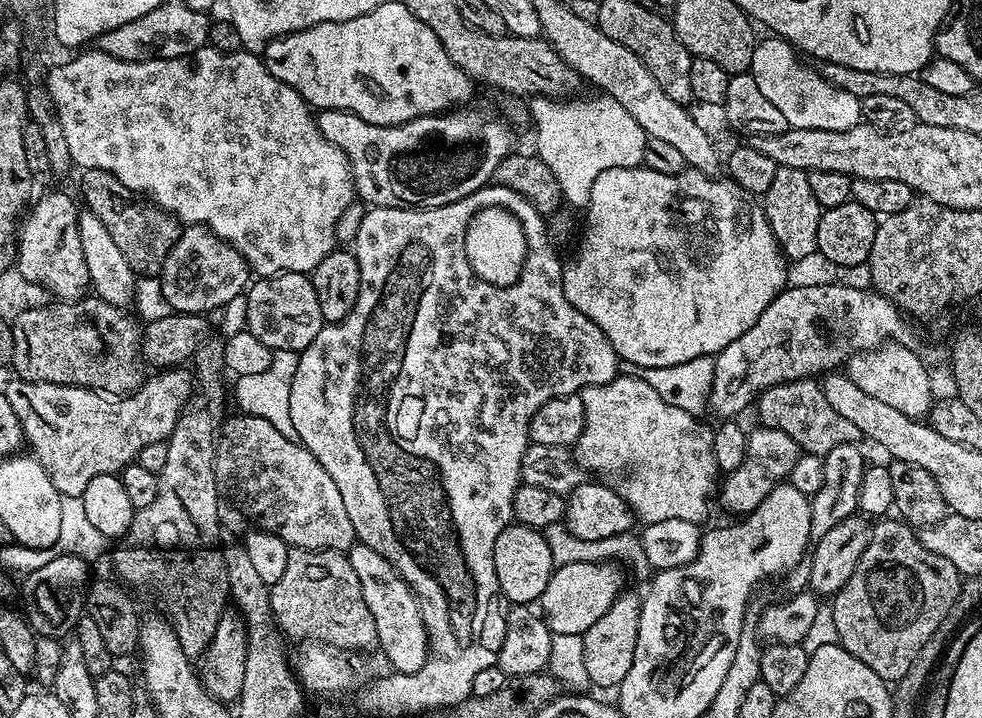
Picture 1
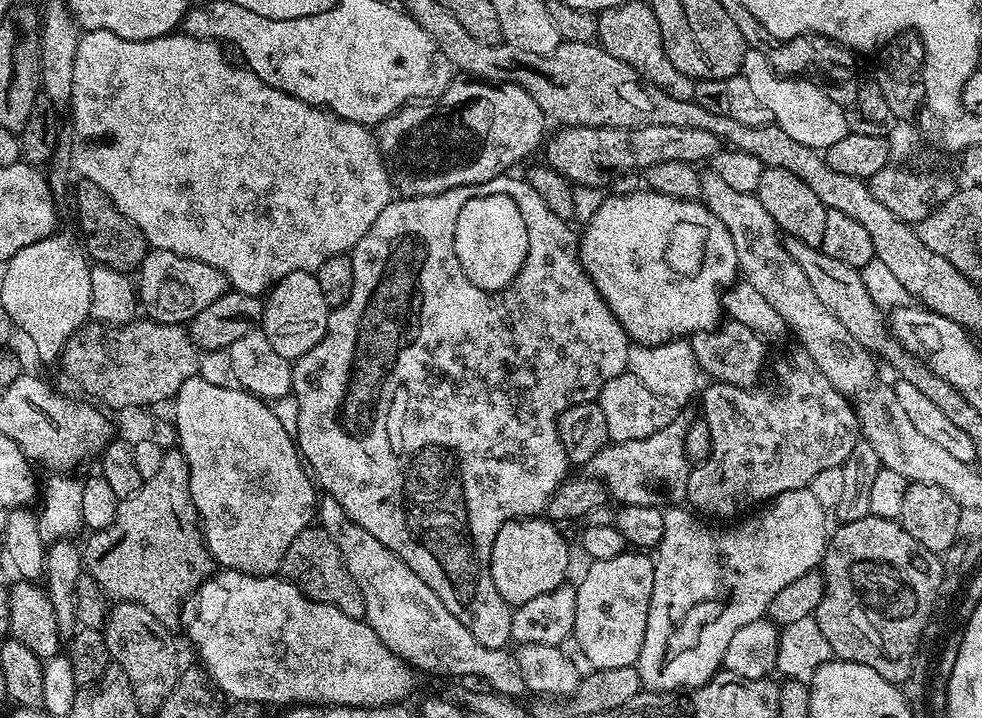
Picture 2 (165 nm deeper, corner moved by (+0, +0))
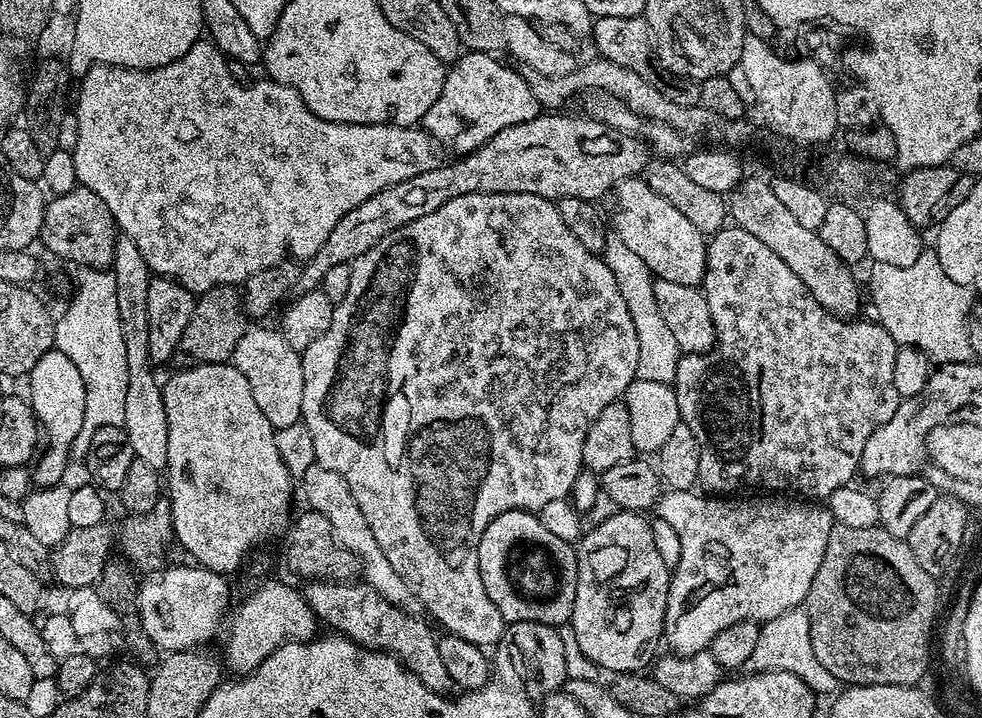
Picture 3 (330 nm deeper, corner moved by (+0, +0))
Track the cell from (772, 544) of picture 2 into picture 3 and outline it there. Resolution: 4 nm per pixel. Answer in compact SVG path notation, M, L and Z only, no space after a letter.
M669 489L665 491L659 500L657 500L657 507L656 507L656 514L657 517L670 524L674 528L674 531L677 533L679 537L679 541L681 543L681 553L679 554L679 560L676 563L675 568L671 571L669 577L669 586L666 598L666 618L664 619L664 634L663 639L665 645L667 644L671 647L669 648L675 655L679 656L689 656L690 654L700 653L702 651L707 651L711 644L718 636L718 634L726 629L728 626L732 626L736 622L746 621L746 620L754 620L757 622L765 622L770 619L774 619L778 615L782 615L784 612L789 611L792 608L799 608L804 603L804 599L806 598L806 594L810 590L810 582L814 582L814 574L818 574L818 566L822 566L822 554L826 554L826 542L830 538L830 530L832 529L832 525L834 523L832 519L831 512L828 511L827 507L821 506L819 503L816 502L809 502L807 499L804 498L783 498L774 494L762 494L760 498L742 498L740 496L730 497L730 496L711 496L696 490L693 491L674 491Z

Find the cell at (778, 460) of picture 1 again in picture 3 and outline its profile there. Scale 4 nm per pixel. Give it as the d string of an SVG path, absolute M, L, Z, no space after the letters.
M725 226L711 233L707 241L705 266L702 291L710 306L716 331L716 345L710 352L690 352L681 355L674 385L680 419L683 424L694 430L698 438L699 487L708 494L736 494L740 492L739 488L762 488L758 490L767 490L772 494L792 493L816 502L827 501L828 496L834 494L834 490L849 487L853 483L852 475L857 475L866 438L870 438L870 434L874 434L878 426L890 422L890 418L894 418L894 410L898 410L901 397L894 386L894 360L898 345L875 319L840 319L828 313L815 301L813 294L806 288L806 283L778 258L778 254L774 254L774 250L768 249L763 242L758 242L754 234L746 234L746 230Z

